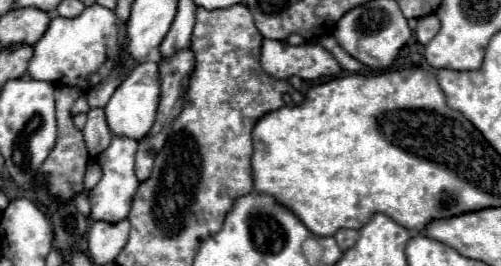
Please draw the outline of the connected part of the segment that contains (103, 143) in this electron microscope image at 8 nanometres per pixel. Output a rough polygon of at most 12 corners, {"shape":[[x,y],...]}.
{"shape":[[103,108],[87,112],[83,128],[93,158],[109,146],[109,132]]}

